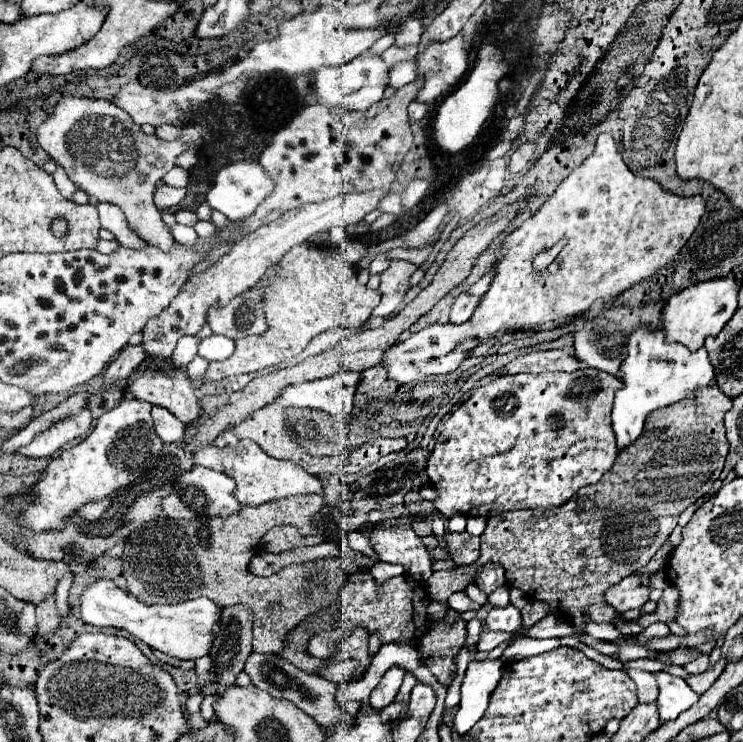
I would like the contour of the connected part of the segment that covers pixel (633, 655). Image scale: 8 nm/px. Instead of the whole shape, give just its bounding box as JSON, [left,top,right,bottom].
[617,643,655,661]

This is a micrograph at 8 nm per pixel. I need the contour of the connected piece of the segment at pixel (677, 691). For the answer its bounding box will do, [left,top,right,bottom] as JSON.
[653,671,699,721]

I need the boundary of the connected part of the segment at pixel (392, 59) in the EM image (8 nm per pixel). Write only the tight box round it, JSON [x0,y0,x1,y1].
[383,45,417,67]

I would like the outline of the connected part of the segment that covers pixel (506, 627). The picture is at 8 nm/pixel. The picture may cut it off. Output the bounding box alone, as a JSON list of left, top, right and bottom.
[487,605,523,633]

